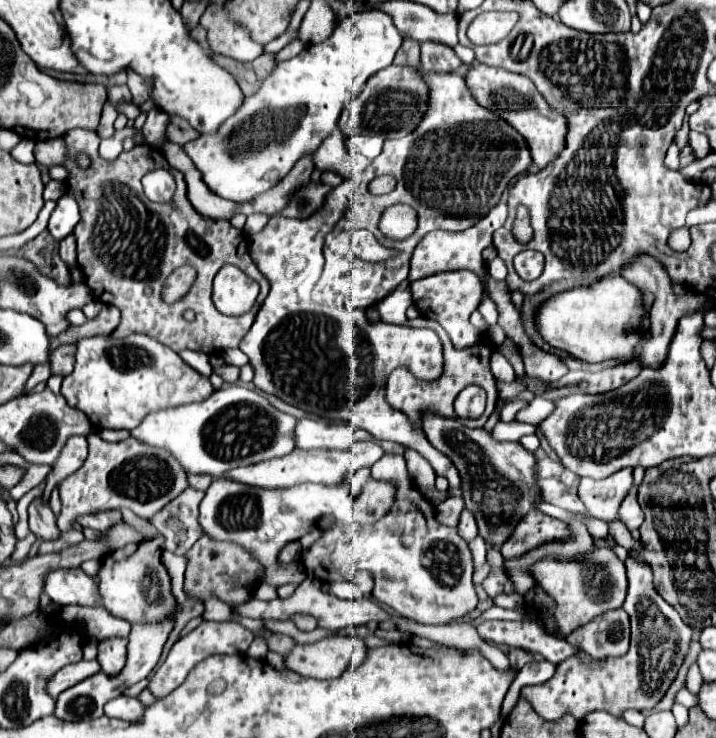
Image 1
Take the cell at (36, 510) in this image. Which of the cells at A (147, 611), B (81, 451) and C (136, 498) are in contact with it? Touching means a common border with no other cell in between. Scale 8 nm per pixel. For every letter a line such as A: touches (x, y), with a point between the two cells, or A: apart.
A: apart
B: touches (43, 500)
C: touches (57, 525)

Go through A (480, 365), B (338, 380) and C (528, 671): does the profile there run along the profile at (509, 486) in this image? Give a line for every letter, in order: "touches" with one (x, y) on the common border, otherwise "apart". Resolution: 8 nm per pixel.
A: touches (435, 413)
B: touches (444, 454)
C: apart

